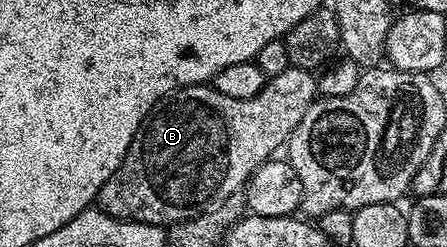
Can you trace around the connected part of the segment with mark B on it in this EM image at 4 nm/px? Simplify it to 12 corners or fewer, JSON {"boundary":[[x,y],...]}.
{"boundary":[[316,76],[156,101],[98,210],[163,227],[244,190]]}

